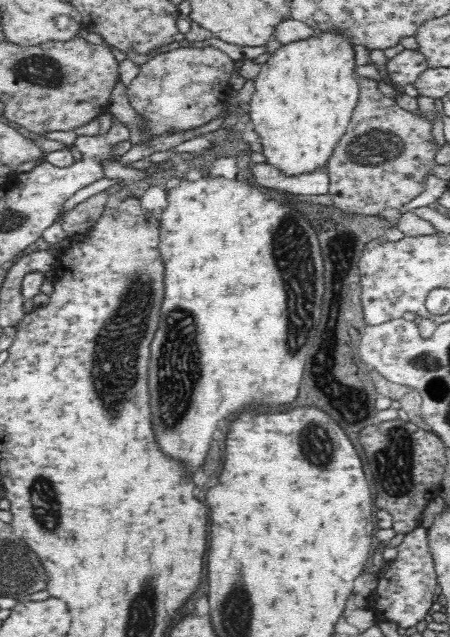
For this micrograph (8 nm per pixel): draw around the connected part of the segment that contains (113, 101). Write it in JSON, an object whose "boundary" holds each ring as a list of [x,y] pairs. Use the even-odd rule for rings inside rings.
{"boundary":[[[116,78],[116,84],[108,96],[108,104],[106,104],[107,111],[109,111],[114,118],[127,124],[130,132],[130,141],[133,144],[139,142],[148,142],[150,137],[142,135],[138,131],[138,124],[140,124],[140,117],[134,113],[134,107],[128,103],[128,97],[126,97],[126,85],[121,82],[120,78]]]}

